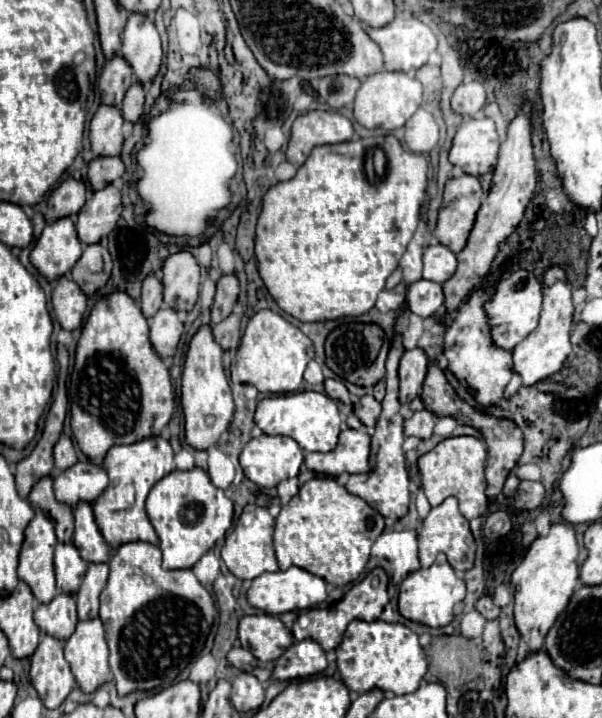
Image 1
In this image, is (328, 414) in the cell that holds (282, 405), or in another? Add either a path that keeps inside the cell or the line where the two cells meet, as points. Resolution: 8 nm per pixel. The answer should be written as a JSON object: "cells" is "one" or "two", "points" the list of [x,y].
{"cells":"one","points":[[305,412]]}

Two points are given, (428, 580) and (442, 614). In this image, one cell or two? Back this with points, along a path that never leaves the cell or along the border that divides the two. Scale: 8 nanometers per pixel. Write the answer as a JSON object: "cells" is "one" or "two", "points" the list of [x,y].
{"cells":"one","points":[[442,597]]}

